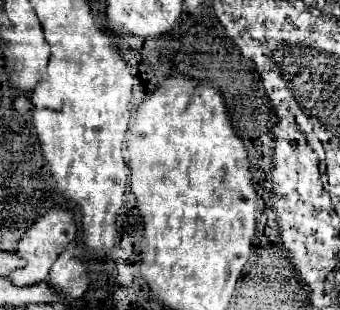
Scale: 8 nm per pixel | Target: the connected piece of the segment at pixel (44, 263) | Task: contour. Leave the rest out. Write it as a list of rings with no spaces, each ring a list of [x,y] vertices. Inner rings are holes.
[[[50,209],[46,215],[42,215],[22,237],[22,241],[18,243],[20,249],[18,249],[18,255],[28,259],[28,265],[20,271],[14,271],[12,275],[12,281],[14,285],[34,285],[34,283],[40,283],[42,279],[46,279],[52,263],[56,261],[56,257],[66,249],[66,245],[76,237],[76,223],[74,223],[74,215],[72,211],[68,209]]]

